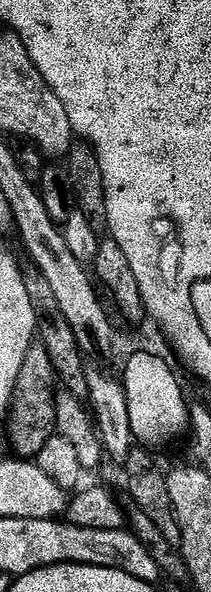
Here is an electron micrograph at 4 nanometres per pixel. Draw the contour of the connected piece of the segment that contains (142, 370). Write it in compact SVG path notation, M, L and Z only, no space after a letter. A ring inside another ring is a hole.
M140 350L128 358L122 373L126 392L126 408L130 408L132 437L141 447L164 446L190 430L190 402L184 399L184 390L174 371L164 358Z

